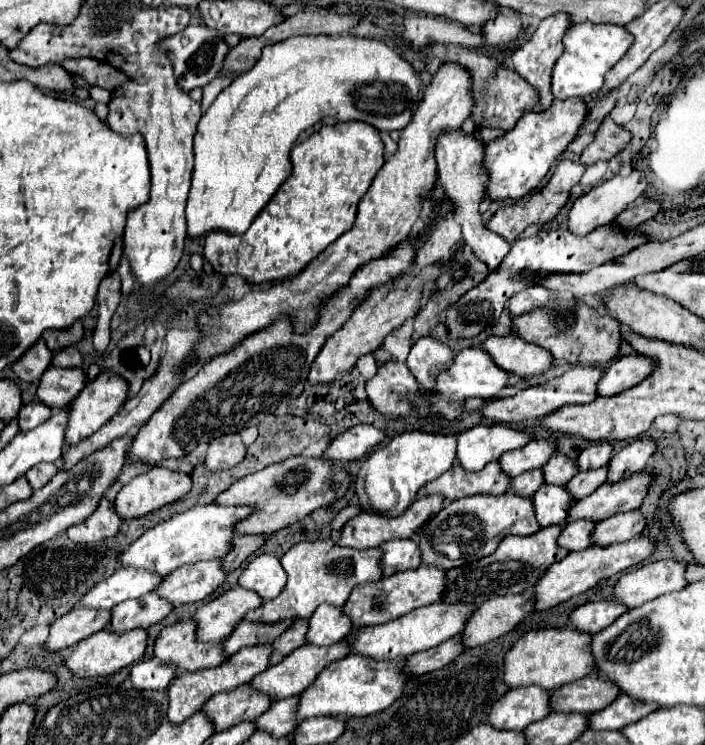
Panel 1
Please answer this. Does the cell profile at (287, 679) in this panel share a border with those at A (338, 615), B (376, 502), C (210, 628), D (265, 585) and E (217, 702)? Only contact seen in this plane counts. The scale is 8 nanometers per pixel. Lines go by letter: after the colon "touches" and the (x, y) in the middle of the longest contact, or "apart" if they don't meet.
A: touches (324, 645)
B: apart
C: apart
D: apart
E: touches (261, 692)

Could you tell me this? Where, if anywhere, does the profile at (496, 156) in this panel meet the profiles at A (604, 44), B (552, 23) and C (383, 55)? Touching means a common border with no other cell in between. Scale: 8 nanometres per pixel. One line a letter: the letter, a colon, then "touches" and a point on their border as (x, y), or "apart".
A: touches (569, 98)
B: touches (547, 107)
C: apart

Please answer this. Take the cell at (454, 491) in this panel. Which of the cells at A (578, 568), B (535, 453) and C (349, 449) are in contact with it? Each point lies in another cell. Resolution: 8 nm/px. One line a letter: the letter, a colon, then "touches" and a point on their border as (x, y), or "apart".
A: apart
B: touches (502, 470)
C: apart

